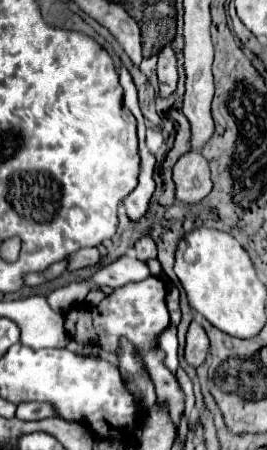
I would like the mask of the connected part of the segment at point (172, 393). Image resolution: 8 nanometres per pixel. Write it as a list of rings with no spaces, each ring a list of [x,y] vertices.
[[[149,276],[141,282],[135,284],[127,284],[123,288],[117,288],[111,296],[107,296],[99,306],[91,306],[87,302],[81,302],[79,306],[73,306],[67,314],[65,314],[65,328],[69,332],[69,336],[77,342],[95,342],[101,344],[103,348],[117,352],[117,344],[119,344],[119,336],[127,336],[139,356],[143,358],[155,388],[157,388],[157,400],[159,402],[167,402],[169,404],[169,412],[171,418],[175,422],[175,426],[179,424],[179,416],[183,412],[183,404],[185,404],[185,396],[179,390],[177,380],[171,376],[171,372],[163,366],[161,362],[161,352],[155,350],[155,338],[161,330],[165,330],[165,326],[169,326],[169,310],[167,310],[167,288],[165,282],[157,276]]]

